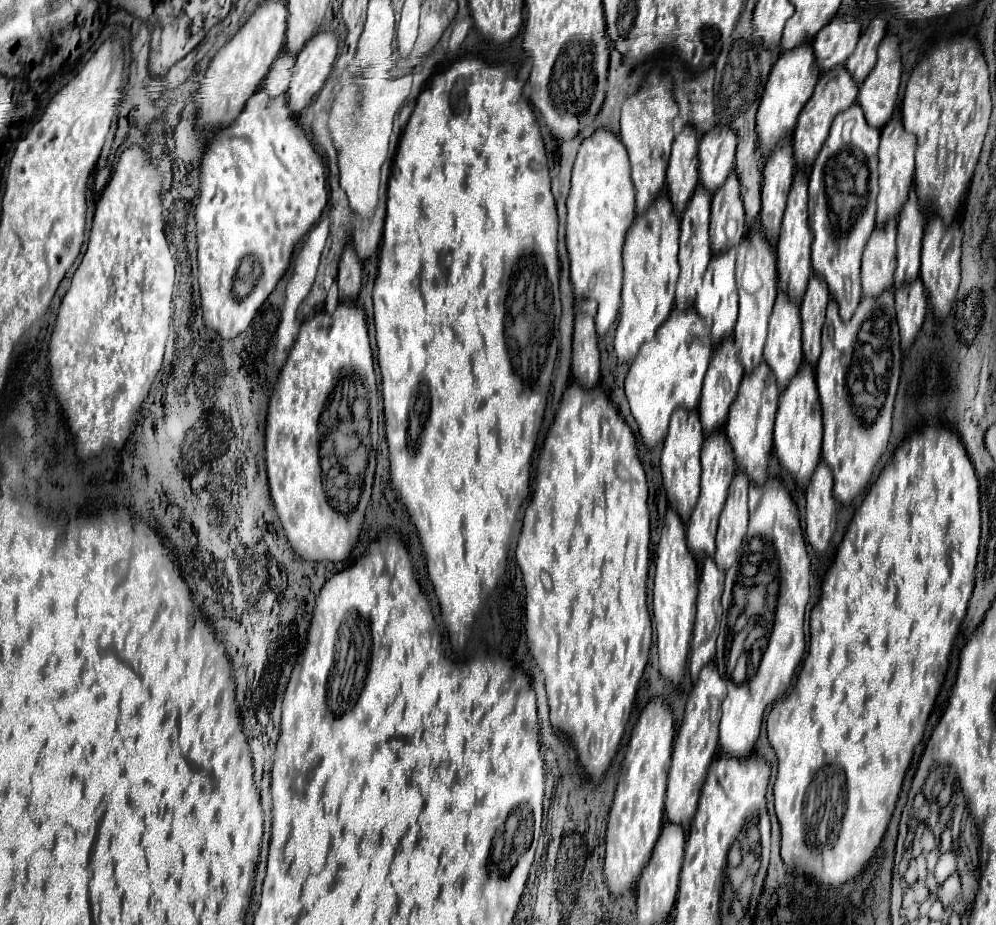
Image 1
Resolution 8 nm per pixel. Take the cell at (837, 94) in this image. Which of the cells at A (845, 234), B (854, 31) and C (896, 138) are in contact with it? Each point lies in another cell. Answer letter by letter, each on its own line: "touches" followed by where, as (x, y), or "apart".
A: touches (828, 133)
B: touches (833, 68)
C: apart

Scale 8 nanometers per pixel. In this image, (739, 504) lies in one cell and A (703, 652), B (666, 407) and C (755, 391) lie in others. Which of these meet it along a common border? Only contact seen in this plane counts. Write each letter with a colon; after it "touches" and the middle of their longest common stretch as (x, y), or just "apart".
A: touches (717, 564)
B: apart
C: touches (746, 475)

